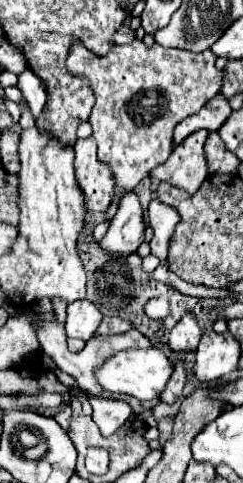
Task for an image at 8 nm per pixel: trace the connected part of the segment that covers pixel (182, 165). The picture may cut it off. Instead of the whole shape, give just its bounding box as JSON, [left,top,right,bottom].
[149,130,209,194]

